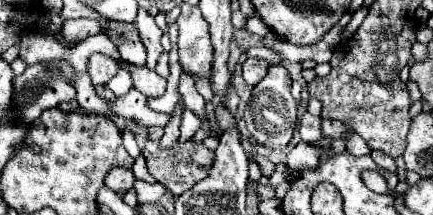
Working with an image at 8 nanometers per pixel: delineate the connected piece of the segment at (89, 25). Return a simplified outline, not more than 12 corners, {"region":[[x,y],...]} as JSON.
{"region":[[89,18],[69,20],[63,26],[65,40],[85,40],[99,34],[101,26]]}

